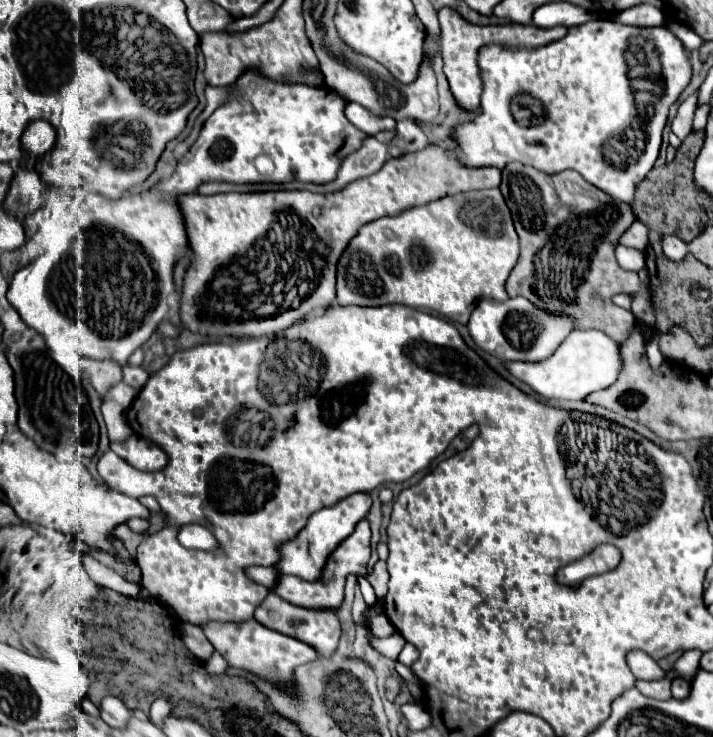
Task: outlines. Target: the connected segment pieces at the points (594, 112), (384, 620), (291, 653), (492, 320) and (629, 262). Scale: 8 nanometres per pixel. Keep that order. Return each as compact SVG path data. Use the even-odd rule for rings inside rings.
M589 20L579 26L571 26L567 36L551 42L547 46L519 50L501 44L489 44L479 50L479 70L483 80L483 94L481 94L481 110L479 114L463 124L453 126L451 134L455 138L457 150L461 154L461 162L465 166L495 166L505 168L505 164L517 160L521 164L529 164L545 174L559 174L563 170L577 170L587 182L603 190L605 194L621 200L625 204L633 204L633 196L637 184L645 180L647 172L655 164L661 144L663 128L667 122L669 106L677 100L683 88L691 80L691 66L689 58L683 50L683 44L669 28L645 28L645 40L655 42L655 50L661 63L661 73L665 80L665 92L659 101L654 103L654 116L645 124L647 144L641 152L639 160L627 164L625 168L613 168L607 160L603 160L601 144L610 137L620 136L633 124L637 116L634 94L629 91L629 69L625 60L625 44L629 44L629 36L641 36L643 30L635 26L625 26L613 20Z
M381 614L375 618L372 618L370 626L373 634L379 638L388 637L396 631L385 614Z
M247 620L247 622L239 622L239 624L219 624L219 622L211 622L203 626L205 636L209 638L209 642L227 658L231 668L239 668L245 672L253 672L261 678L273 680L273 682L289 682L293 668L305 662L311 662L317 658L317 650L309 648L309 644L293 640L291 636L279 634L263 624L259 624L257 620Z
M491 298L479 300L475 310L471 312L471 338L473 342L487 354L499 360L525 360L539 362L549 358L557 344L573 330L573 322L569 318L549 316L543 310L535 308L525 298L509 298L507 302L495 302Z
M617 244L615 256L617 256L617 262L619 262L625 270L639 272L639 270L645 266L645 256L643 256L643 252L637 252L635 248L625 248L623 244Z

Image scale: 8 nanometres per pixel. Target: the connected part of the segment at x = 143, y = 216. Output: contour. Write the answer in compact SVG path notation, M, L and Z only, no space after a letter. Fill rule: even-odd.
M245 72L245 76L241 76L233 88L237 88L237 92L233 92L233 96L229 96L229 100L209 116L199 140L191 146L189 154L179 160L177 170L169 180L159 182L151 192L129 194L115 202L105 200L99 194L87 196L81 204L79 220L75 220L75 238L71 244L63 244L57 256L45 252L29 266L15 272L7 290L7 300L19 312L25 324L45 338L49 348L75 350L97 360L115 360L123 366L125 382L131 388L141 390L149 374L141 366L129 366L127 358L151 338L167 314L167 298L173 292L173 264L181 256L181 248L187 246L185 226L177 208L177 196L195 192L197 186L205 180L227 180L239 184L283 184L299 180L325 184L335 178L341 158L349 152L355 152L365 138L363 132L359 132L355 126L349 126L349 120L343 114L347 100L343 100L331 88L283 84L267 76L257 76L257 72ZM261 154L273 162L271 172L257 170L255 160ZM151 194L159 196L157 202L151 202Z

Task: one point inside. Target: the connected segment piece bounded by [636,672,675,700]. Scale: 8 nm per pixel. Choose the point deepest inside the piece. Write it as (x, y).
(661, 689)

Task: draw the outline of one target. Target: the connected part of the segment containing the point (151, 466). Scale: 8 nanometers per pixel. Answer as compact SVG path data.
M131 436L129 440L119 444L111 444L111 450L123 460L127 460L133 468L143 472L161 470L167 464L167 456L159 446L137 436Z

